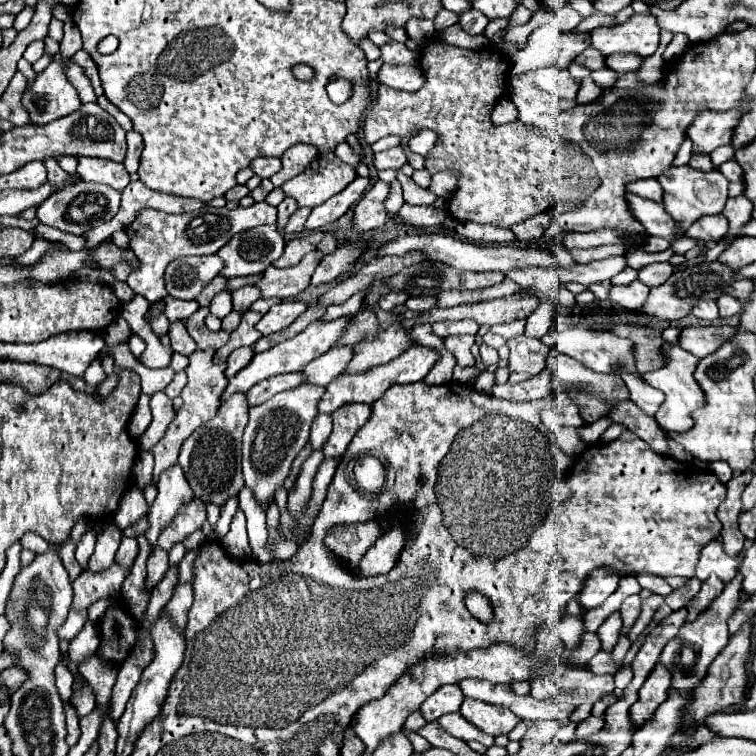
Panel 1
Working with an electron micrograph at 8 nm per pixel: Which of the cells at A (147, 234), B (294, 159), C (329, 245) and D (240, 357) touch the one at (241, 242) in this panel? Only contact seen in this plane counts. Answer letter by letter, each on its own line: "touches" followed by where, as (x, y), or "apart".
A: touches (242, 231)
B: apart
C: apart
D: apart

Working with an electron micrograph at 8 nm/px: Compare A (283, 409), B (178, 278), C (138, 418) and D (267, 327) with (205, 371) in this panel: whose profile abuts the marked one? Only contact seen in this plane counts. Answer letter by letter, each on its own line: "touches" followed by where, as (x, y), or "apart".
A: apart
B: apart
C: apart
D: apart

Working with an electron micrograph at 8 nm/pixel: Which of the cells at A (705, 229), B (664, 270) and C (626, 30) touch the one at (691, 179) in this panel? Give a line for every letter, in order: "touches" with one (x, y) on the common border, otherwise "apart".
A: touches (703, 216)
B: apart
C: apart

